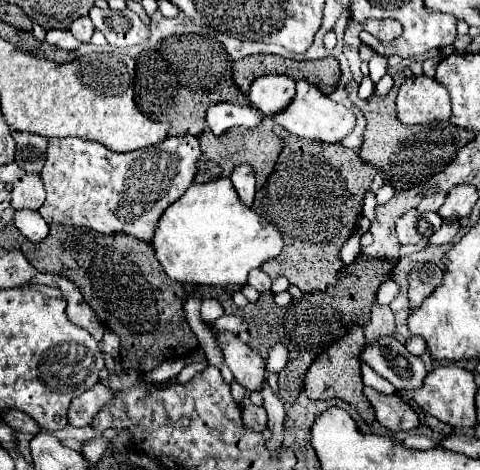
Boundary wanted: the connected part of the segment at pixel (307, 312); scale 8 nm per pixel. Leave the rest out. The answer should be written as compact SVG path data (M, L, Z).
M359 255L353 265L339 271L337 281L331 283L325 291L317 293L303 293L301 301L291 301L287 307L277 307L271 295L261 295L255 303L247 303L245 307L235 307L231 295L223 287L197 287L201 297L215 297L225 313L239 315L249 323L249 345L263 357L265 349L271 349L275 343L283 343L289 347L289 361L285 369L279 373L279 395L283 401L295 401L301 385L303 375L309 365L317 359L321 351L341 339L349 327L353 325L367 325L371 319L371 307L375 303L375 293L379 285L391 277L393 267L387 267L387 261Z

